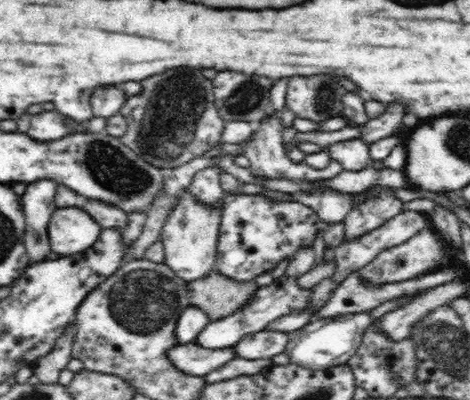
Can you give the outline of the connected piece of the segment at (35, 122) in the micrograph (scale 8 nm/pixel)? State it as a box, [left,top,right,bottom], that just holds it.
[27,109,71,141]

